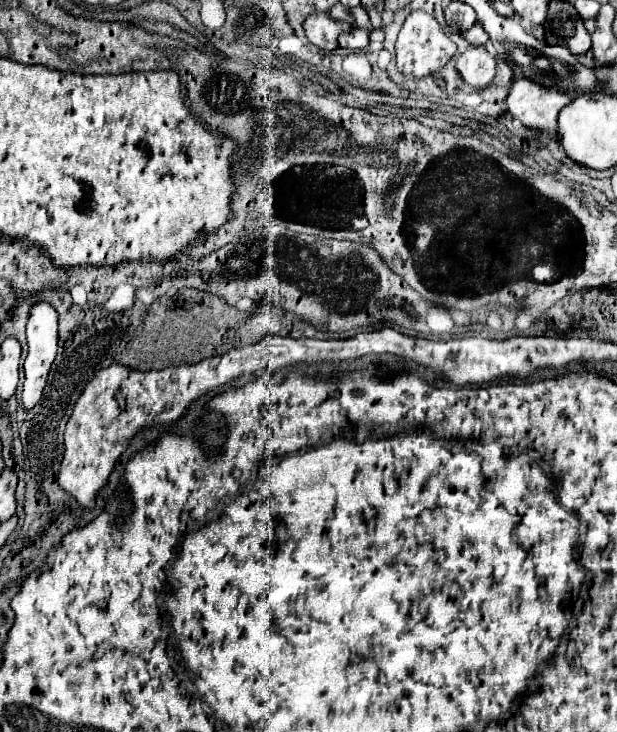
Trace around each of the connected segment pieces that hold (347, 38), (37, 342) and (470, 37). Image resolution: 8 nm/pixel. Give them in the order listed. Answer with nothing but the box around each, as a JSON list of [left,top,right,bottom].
[[338,28,368,52],[22,302,58,410],[462,22,488,46]]

